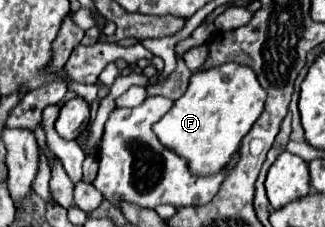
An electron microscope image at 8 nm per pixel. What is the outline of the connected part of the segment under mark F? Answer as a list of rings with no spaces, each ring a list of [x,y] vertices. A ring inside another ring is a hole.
[[[230,62],[194,72],[186,94],[174,102],[152,130],[164,148],[176,152],[176,156],[188,162],[188,170],[194,176],[212,176],[222,172],[238,152],[242,138],[264,112],[264,102],[266,90],[258,84],[252,68]]]

